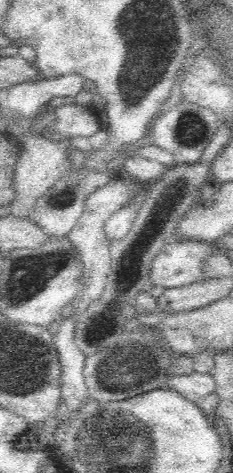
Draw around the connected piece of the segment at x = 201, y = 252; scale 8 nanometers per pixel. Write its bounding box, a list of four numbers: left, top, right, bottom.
[149,236,217,288]

